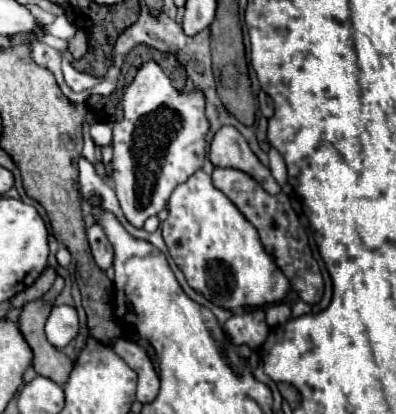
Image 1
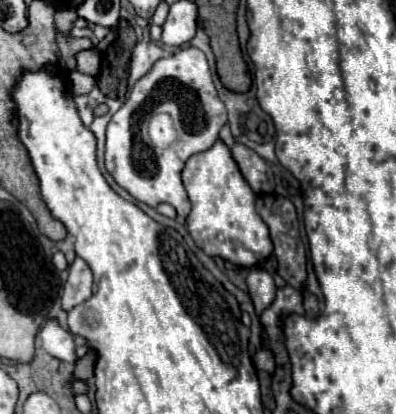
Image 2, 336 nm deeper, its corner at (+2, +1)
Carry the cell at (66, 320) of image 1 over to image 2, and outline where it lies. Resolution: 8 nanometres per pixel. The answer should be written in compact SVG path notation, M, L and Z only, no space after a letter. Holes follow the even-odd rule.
M49 320L39 330L41 346L61 362L77 362L73 334L65 330L57 320Z

